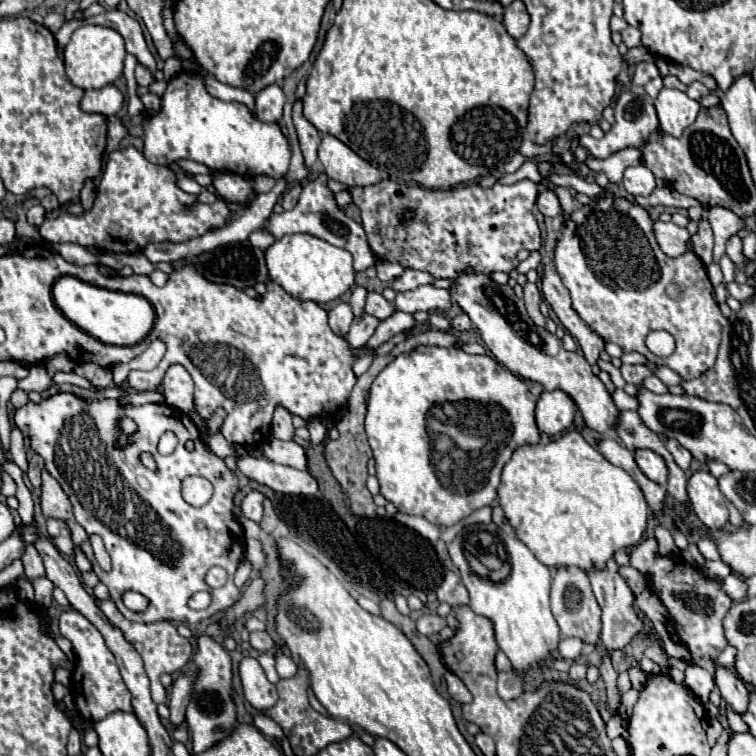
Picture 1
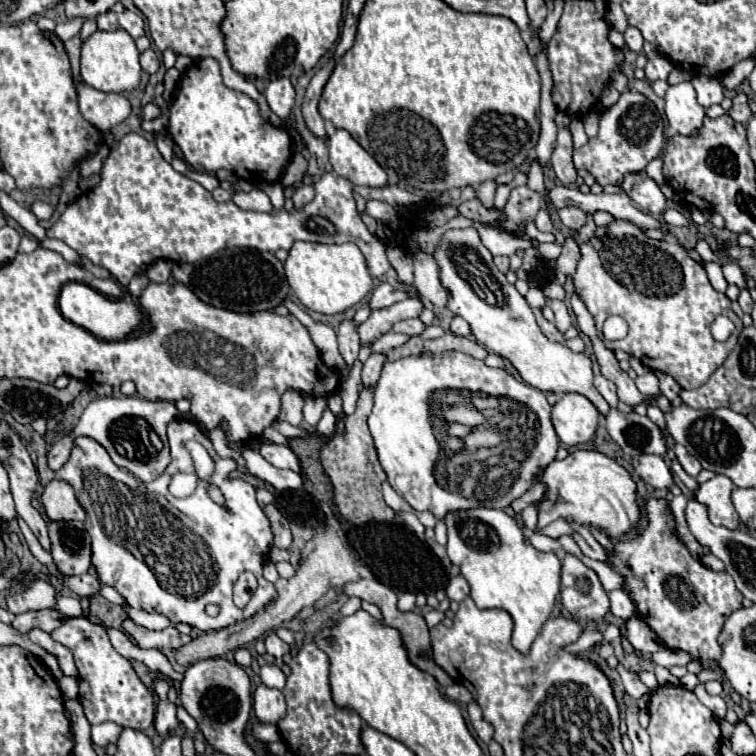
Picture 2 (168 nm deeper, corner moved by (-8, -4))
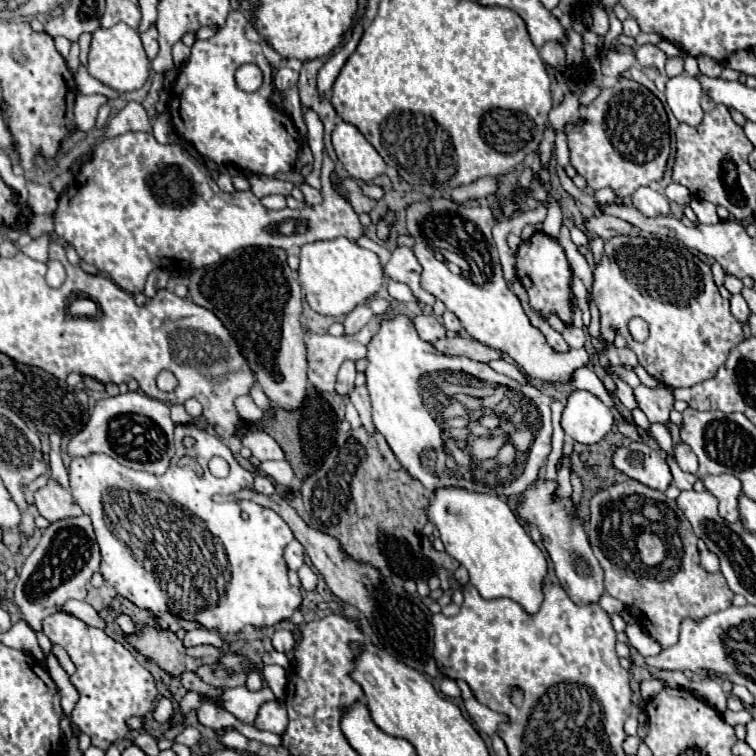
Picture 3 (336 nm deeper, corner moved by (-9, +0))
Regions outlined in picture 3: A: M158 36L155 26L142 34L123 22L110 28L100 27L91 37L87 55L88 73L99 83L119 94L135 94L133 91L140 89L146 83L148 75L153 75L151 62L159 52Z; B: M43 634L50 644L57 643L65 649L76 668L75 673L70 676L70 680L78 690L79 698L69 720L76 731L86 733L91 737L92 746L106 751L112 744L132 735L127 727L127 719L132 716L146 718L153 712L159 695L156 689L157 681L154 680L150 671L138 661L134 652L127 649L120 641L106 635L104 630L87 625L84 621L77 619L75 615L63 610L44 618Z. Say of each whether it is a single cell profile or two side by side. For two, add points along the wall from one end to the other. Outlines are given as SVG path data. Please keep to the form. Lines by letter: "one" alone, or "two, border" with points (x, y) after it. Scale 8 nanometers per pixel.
A: two, border (140, 34), (139, 37), (143, 51), (150, 62)
B: one

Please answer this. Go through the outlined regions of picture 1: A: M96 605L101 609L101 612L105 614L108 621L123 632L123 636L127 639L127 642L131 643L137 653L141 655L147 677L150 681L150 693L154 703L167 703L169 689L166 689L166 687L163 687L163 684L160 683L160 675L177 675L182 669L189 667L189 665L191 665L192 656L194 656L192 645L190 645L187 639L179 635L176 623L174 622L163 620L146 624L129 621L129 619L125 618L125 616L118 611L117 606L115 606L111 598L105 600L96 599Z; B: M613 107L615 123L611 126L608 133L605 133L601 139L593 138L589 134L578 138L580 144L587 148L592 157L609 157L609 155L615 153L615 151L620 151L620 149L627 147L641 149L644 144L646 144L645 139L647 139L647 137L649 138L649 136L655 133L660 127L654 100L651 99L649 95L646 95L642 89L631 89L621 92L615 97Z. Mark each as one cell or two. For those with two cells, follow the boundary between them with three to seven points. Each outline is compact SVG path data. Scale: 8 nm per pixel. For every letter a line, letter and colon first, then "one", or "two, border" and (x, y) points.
A: one
B: one

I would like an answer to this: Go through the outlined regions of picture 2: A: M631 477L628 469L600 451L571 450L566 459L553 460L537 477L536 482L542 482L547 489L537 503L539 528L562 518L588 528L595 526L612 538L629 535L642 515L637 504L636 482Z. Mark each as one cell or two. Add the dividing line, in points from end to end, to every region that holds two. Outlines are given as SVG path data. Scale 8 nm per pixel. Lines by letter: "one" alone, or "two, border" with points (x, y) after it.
A: one

